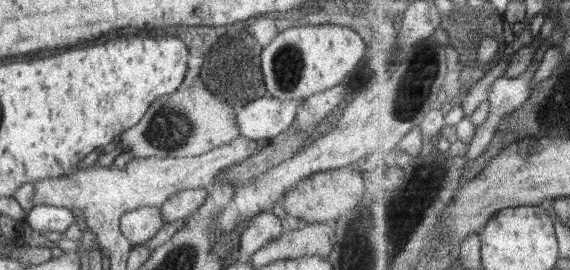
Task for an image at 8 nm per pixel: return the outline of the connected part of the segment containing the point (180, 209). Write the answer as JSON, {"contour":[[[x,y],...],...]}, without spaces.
{"contour":[[[204,186],[197,189],[181,190],[181,192],[169,197],[160,207],[160,214],[164,221],[169,224],[172,221],[188,217],[194,211],[197,211],[206,200],[209,188]]]}

